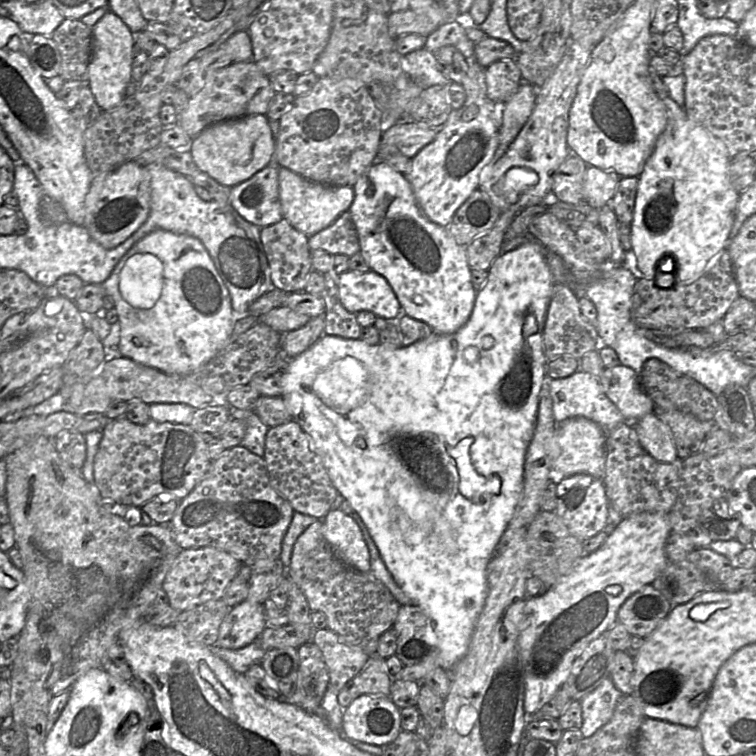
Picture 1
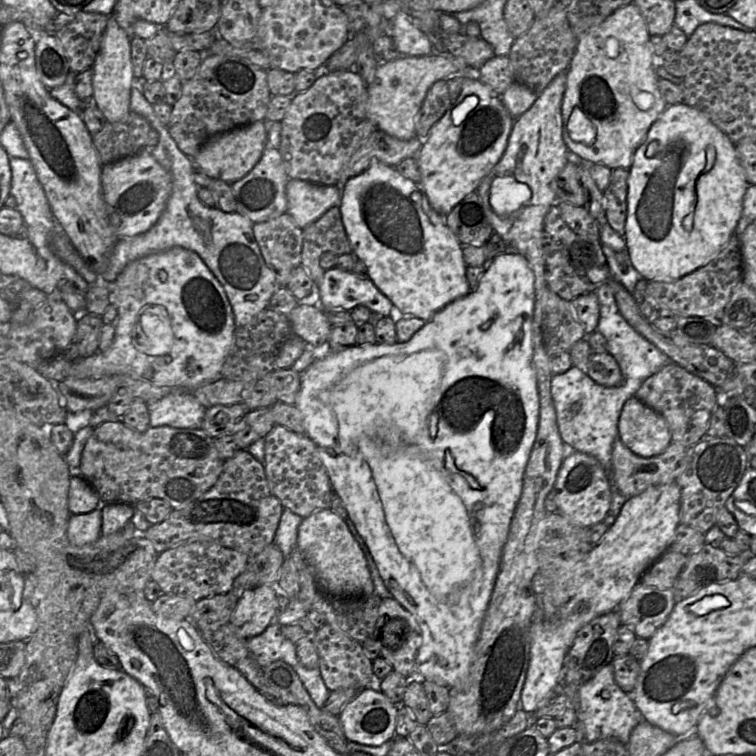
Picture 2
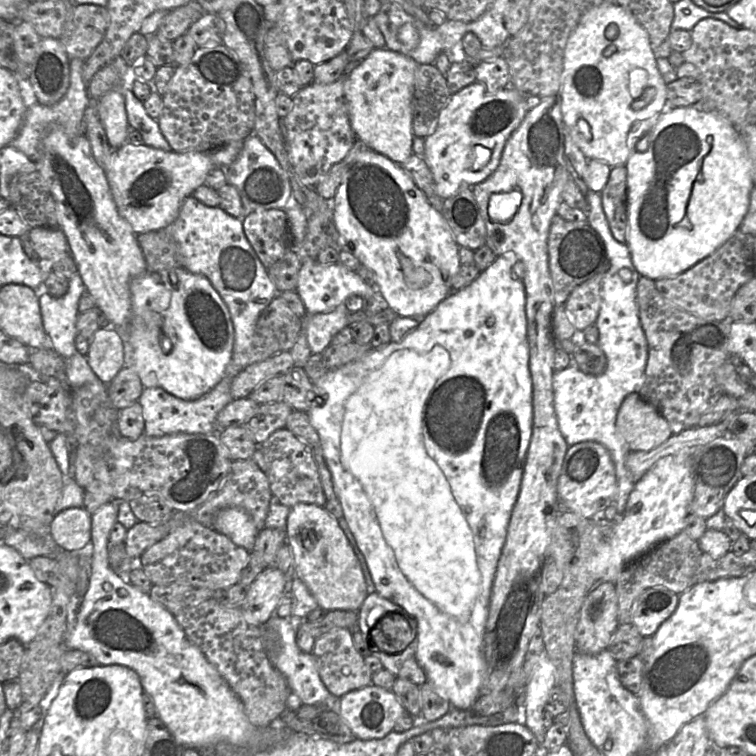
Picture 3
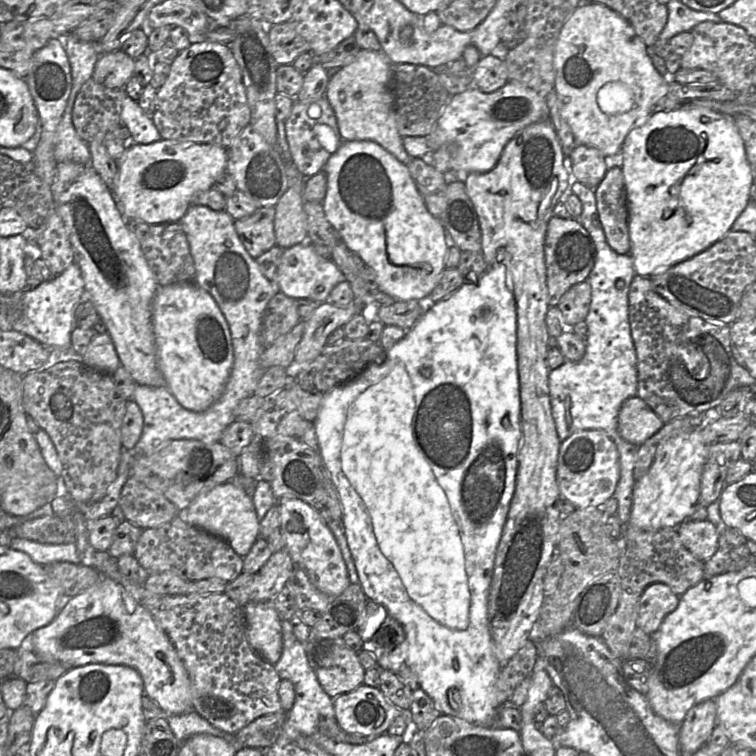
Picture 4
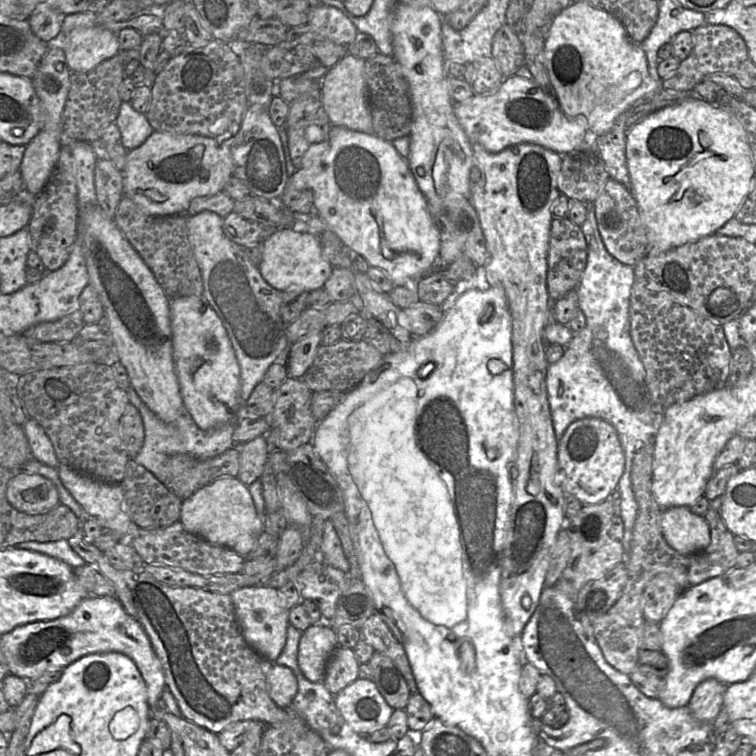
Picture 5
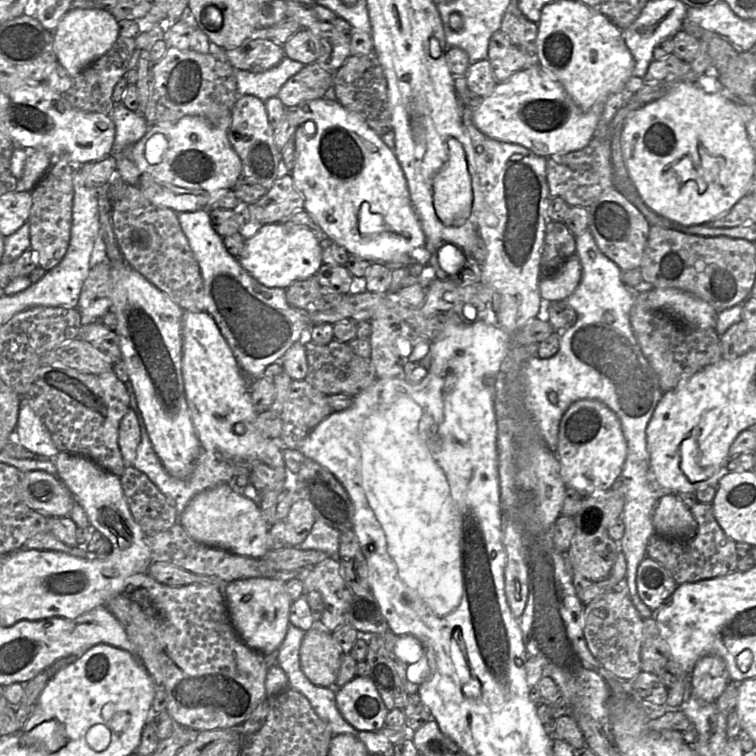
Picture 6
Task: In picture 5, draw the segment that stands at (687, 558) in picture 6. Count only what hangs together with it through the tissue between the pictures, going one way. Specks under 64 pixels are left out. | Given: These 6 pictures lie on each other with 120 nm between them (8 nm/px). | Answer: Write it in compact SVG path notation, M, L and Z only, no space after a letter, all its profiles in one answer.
M709 508L704 518L710 527L711 541L705 550L688 557L690 586L733 569L739 554L734 544L734 535L726 528L719 511Z

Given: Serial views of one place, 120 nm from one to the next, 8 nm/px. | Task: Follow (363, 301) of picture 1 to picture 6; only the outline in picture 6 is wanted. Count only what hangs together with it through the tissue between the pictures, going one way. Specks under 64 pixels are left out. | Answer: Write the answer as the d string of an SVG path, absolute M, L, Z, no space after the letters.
M284 223L264 224L245 240L238 261L264 286L286 289L295 281L306 280L317 274L323 265L319 240L320 235L307 227Z

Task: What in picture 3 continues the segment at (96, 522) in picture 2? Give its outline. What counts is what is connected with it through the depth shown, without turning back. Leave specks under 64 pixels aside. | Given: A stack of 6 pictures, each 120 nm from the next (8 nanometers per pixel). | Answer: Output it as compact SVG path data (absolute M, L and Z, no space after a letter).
M84 507L65 509L54 517L50 537L66 551L78 551L91 542L92 517Z

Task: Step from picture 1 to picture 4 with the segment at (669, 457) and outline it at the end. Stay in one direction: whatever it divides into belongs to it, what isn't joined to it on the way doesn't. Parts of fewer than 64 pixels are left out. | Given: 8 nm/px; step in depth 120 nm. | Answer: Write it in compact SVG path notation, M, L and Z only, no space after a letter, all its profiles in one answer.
M638 395L626 399L618 414L620 436L636 446L657 433L664 422Z

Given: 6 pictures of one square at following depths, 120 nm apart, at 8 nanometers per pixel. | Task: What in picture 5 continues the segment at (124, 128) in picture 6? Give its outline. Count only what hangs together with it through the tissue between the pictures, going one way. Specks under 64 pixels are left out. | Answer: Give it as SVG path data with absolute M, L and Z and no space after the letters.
M122 101L115 123L121 133L120 143L127 150L143 144L154 131L146 115L137 112L130 102Z

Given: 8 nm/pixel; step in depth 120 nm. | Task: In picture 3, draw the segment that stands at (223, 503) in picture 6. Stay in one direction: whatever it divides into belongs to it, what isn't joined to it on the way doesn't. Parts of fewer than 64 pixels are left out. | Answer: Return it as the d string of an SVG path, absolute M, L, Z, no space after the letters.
M229 507L217 512L212 528L249 552L254 549L259 533L251 516L239 507Z

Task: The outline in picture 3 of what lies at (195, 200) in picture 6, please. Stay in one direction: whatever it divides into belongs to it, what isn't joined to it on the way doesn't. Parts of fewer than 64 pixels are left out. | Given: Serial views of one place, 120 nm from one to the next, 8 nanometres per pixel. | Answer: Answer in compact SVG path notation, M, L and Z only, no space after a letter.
M124 143L113 149L102 166L119 214L130 224L135 234L164 229L177 218L184 200L201 185L210 170L216 167L209 152L176 152L153 148L145 144Z

